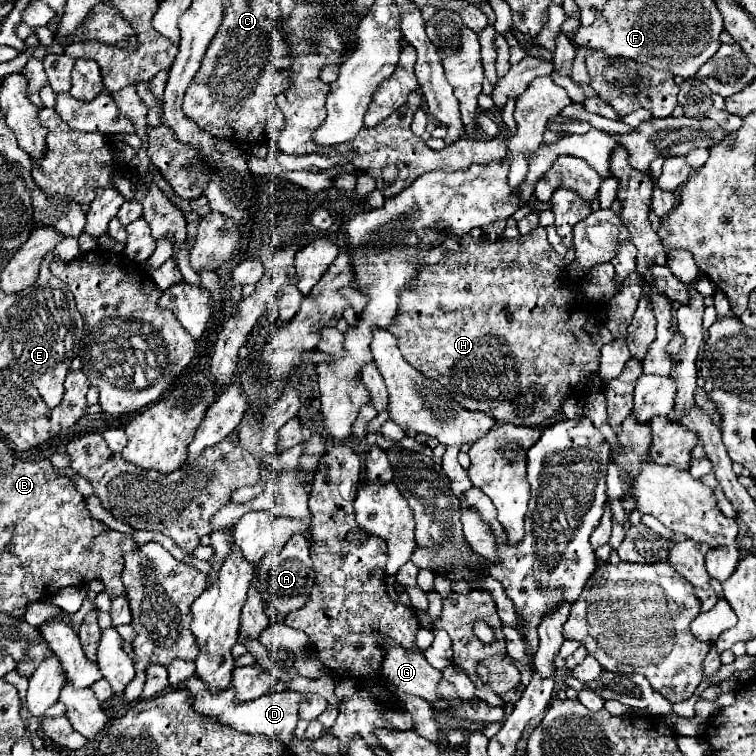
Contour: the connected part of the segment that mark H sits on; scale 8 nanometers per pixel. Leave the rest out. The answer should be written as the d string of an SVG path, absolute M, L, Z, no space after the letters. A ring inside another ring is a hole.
M538 227L538 229L534 229L532 233L528 233L528 235L520 235L518 239L504 239L504 237L500 237L500 239L496 239L496 241L492 241L492 239L488 239L488 237L478 237L478 239L474 239L474 237L470 237L470 235L462 235L460 237L460 249L458 251L448 251L438 263L434 263L434 265L426 265L424 269L422 269L422 277L418 277L418 287L414 289L414 291L406 291L406 295L402 295L402 307L398 307L398 315L394 317L394 323L390 323L390 327L388 327L388 331L398 339L398 349L400 349L400 353L404 355L404 359L414 367L414 369L418 369L418 371L424 371L428 377L432 377L432 379L438 379L452 395L454 395L454 399L462 405L462 407L466 407L466 409L470 409L470 411L484 411L484 413L488 413L490 417L494 417L496 421L502 421L502 423L514 423L514 425L526 425L526 427L534 427L534 425L542 425L546 419L550 419L550 417L554 417L554 415L558 415L558 413L562 413L562 405L564 405L564 401L568 399L568 397L576 397L576 399L580 399L580 401L584 401L584 379L588 379L588 377L592 377L592 375L596 375L598 373L598 365L600 365L600 349L606 345L606 343L612 343L614 341L614 337L610 337L610 331L608 331L608 327L604 325L604 323L600 323L600 321L596 321L596 315L598 315L598 305L594 303L594 301L586 301L586 299L582 299L582 289L580 289L580 281L570 281L570 279L566 279L566 277L570 277L570 271L568 271L568 267L570 267L570 263L574 261L574 251L572 251L572 247L568 249L568 253L566 253L566 257L560 257L552 247L550 247L550 243L548 243L548 239L546 239L546 229L544 227ZM590 319L594 319L596 321L596 327L598 327L598 335L600 335L600 339L598 339L598 343L594 343L594 337L586 331L586 325L588 325L588 321Z

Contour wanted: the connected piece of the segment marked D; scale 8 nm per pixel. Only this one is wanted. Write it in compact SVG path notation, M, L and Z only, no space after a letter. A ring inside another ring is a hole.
M188 677L182 681L182 687L190 693L192 709L218 719L220 723L230 725L236 731L248 733L248 735L266 735L278 739L282 745L290 745L294 739L294 729L298 723L298 703L300 703L300 693L296 691L284 691L284 693L264 693L262 697L250 701L250 703L234 703L234 689L220 691L218 695L210 695L206 691L206 685L198 677Z

